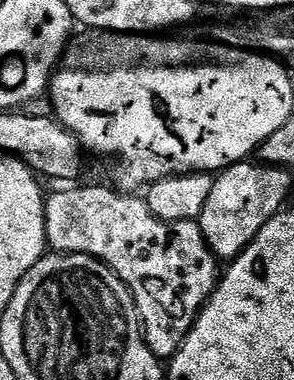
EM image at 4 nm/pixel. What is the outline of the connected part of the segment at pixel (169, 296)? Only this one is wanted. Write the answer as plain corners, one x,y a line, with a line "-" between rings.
87,185
84,189
71,189
75,187
63,187
60,193
55,193
46,198
45,201
45,231
47,232
47,244
56,254
80,253
86,257
94,257
103,265
109,266
119,278
127,285
127,289
131,292
132,299
135,300
135,309
139,313
139,323
143,330
143,341
149,347
149,351
153,351
153,355
159,358
160,362
170,362
171,358
177,355
177,351
185,339
189,335
189,331
194,327
195,321
199,318
199,312
203,310
203,306
207,304
211,294
215,291
215,286
219,283
221,276
220,266
217,264
217,258
212,253
209,246
205,243
205,235
201,231
198,221
161,221
157,219
147,206
146,200
139,195
127,195
125,197
121,193
114,193
111,189
102,189
99,185

